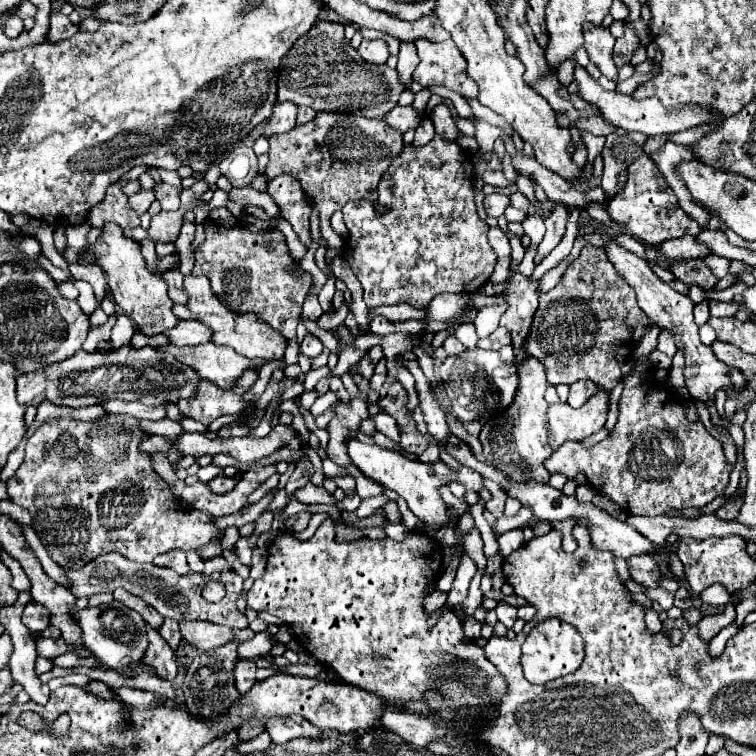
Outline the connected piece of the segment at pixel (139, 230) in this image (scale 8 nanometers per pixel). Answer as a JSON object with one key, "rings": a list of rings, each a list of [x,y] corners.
{"rings":[[[182,205],[177,211],[161,211],[155,217],[151,217],[149,229],[143,229],[141,226],[131,229],[124,229],[126,237],[143,241],[151,239],[155,243],[175,243],[179,237],[179,229],[183,225],[183,213],[192,210],[191,205]]]}

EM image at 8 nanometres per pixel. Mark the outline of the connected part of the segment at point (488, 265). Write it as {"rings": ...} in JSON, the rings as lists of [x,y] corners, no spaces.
{"rings":[[[435,135],[423,147],[405,145],[393,165],[377,188],[378,204],[389,207],[389,213],[379,215],[367,201],[351,201],[343,211],[349,229],[343,257],[365,289],[367,307],[409,303],[425,309],[439,293],[479,291],[493,273],[497,255],[487,241],[489,227],[477,217],[471,155],[455,141]]]}

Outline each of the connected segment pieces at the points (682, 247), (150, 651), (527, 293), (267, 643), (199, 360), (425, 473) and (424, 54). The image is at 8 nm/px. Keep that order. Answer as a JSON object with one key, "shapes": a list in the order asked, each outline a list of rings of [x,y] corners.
{"shapes":[[[[679,237],[679,239],[667,239],[663,243],[657,245],[657,249],[671,261],[679,261],[679,259],[701,259],[705,255],[709,255],[711,251],[697,243],[695,237]]],[[[145,625],[145,633],[149,639],[149,647],[145,651],[143,661],[151,667],[155,667],[155,671],[159,671],[159,677],[173,681],[173,677],[177,675],[177,663],[175,663],[175,651],[167,645],[167,641],[159,635],[157,629]]],[[[511,269],[509,279],[507,279],[507,289],[499,295],[487,297],[487,295],[473,295],[471,305],[475,309],[489,307],[489,305],[499,305],[505,303],[507,309],[501,315],[501,327],[511,331],[511,345],[515,349],[523,349],[523,345],[529,339],[533,315],[537,311],[541,291],[539,291],[539,281],[533,277],[525,277],[519,273],[519,269]]],[[[269,631],[263,633],[255,633],[253,639],[240,643],[237,649],[237,655],[240,658],[255,659],[259,655],[269,653],[273,647],[273,639],[269,635]]],[[[201,343],[187,351],[187,355],[191,355],[185,357],[185,361],[191,363],[189,367],[219,387],[231,387],[231,383],[235,383],[243,371],[259,369],[265,363],[263,359],[247,359],[237,355],[231,347],[217,347],[213,343]]],[[[349,439],[347,441],[347,453],[353,461],[353,465],[369,479],[377,481],[379,485],[383,485],[385,489],[393,489],[399,493],[399,497],[403,497],[409,505],[409,509],[421,519],[421,521],[427,521],[431,527],[443,527],[447,523],[447,505],[443,503],[443,499],[439,497],[437,493],[437,487],[443,485],[443,483],[449,483],[449,481],[457,481],[457,483],[463,483],[459,479],[459,469],[453,469],[449,465],[445,465],[443,461],[437,461],[437,469],[435,465],[427,465],[427,463],[421,463],[421,461],[411,461],[395,451],[389,451],[389,449],[383,449],[379,445],[369,445],[369,443],[363,443],[359,439]]],[[[417,39],[419,65],[415,71],[415,81],[423,87],[427,85],[443,85],[465,99],[477,99],[479,91],[475,81],[467,75],[467,63],[463,53],[455,47],[453,39],[443,43],[431,43],[427,39]]]]}

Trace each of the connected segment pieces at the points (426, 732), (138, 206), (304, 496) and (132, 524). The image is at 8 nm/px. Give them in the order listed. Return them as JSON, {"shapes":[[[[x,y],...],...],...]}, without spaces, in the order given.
{"shapes":[[[[385,709],[379,721],[383,723],[383,727],[387,727],[387,731],[397,733],[407,743],[413,743],[417,747],[423,747],[431,739],[441,739],[441,731],[435,731],[435,727],[427,723],[427,719],[419,719],[415,715]]],[[[139,191],[139,193],[135,193],[135,195],[129,197],[129,205],[131,205],[131,209],[133,209],[137,215],[147,213],[147,209],[149,209],[149,205],[151,205],[153,201],[155,201],[153,191]]],[[[307,483],[303,489],[297,489],[295,497],[301,503],[321,503],[321,505],[329,505],[329,507],[337,505],[335,497],[331,493],[327,493],[325,487],[317,487],[313,483]]],[[[127,415],[123,417],[123,439],[119,437],[119,427],[119,419],[51,419],[27,439],[25,461],[7,481],[9,501],[19,507],[27,507],[33,517],[33,529],[37,531],[41,543],[47,547],[51,559],[61,567],[83,567],[83,563],[89,563],[97,555],[109,551],[123,553],[137,563],[151,563],[159,553],[171,549],[197,551],[203,543],[223,535],[223,531],[211,523],[209,513],[181,507],[173,497],[171,487],[153,471],[149,455],[139,453],[139,435],[143,431],[137,427],[137,419]]]]}

